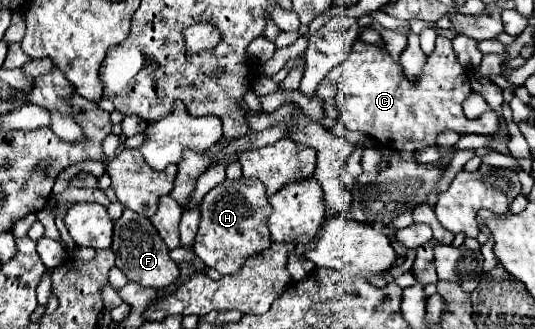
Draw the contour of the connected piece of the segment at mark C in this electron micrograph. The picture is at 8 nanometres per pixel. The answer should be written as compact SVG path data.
M437 37L437 45L435 51L429 55L427 65L421 73L419 81L411 81L403 69L399 67L399 63L385 51L379 49L375 45L367 45L363 41L355 41L355 45L351 47L351 53L347 55L347 59L343 63L339 63L329 75L327 81L337 89L337 111L339 111L339 123L349 129L349 131L361 131L367 137L371 137L373 141L377 141L383 147L391 147L395 151L409 151L415 153L427 145L435 145L435 137L441 131L455 131L459 135L465 133L477 133L477 135L497 135L499 133L499 117L495 113L485 113L483 117L477 119L467 119L463 115L463 107L461 103L465 101L473 90L468 84L467 70L463 67L455 57L453 49L451 49L451 39L447 37Z

